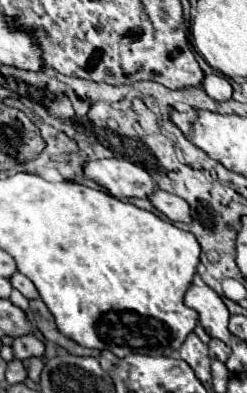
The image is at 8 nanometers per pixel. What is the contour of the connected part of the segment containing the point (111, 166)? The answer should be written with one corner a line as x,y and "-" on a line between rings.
107,158
85,164
87,178
107,188
111,196
119,198
149,198
155,190
155,180
145,168
123,158

